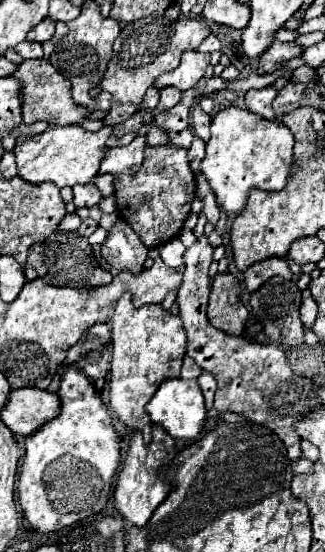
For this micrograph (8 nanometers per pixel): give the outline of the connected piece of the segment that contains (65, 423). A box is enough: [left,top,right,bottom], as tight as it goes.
[19,366,121,532]

